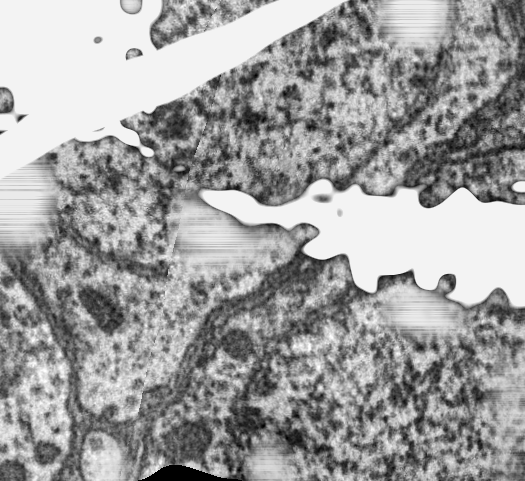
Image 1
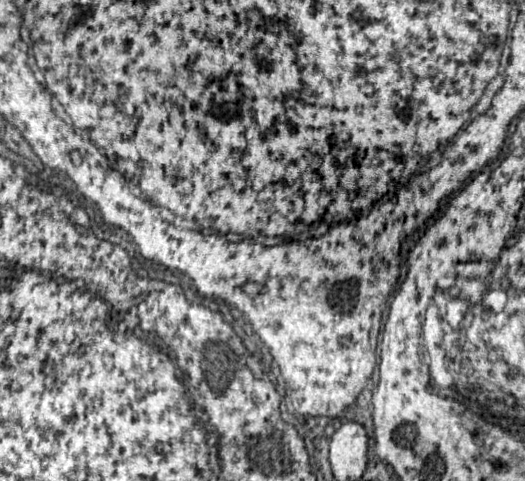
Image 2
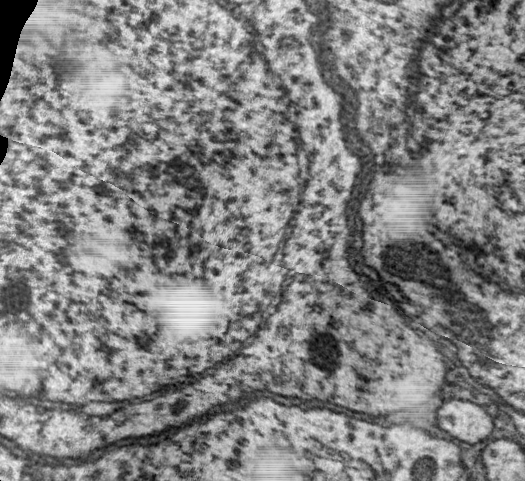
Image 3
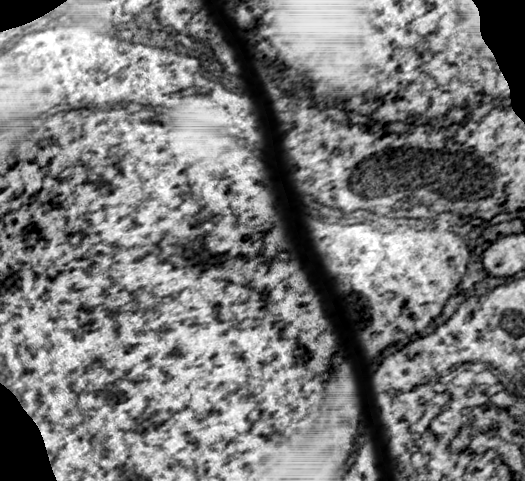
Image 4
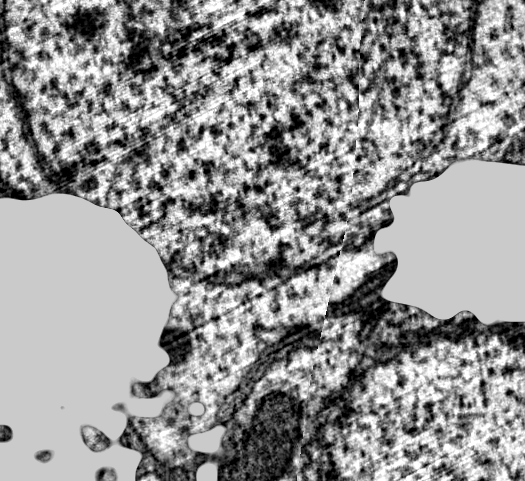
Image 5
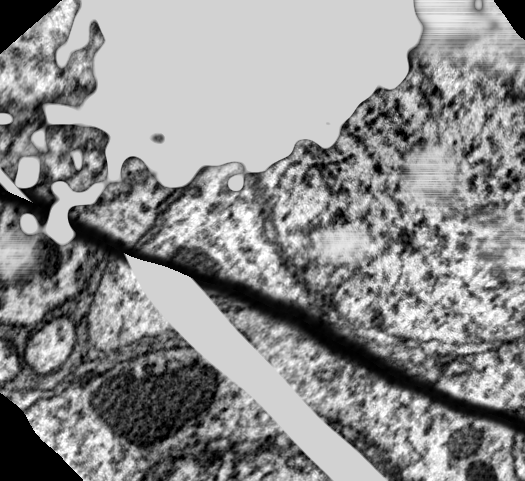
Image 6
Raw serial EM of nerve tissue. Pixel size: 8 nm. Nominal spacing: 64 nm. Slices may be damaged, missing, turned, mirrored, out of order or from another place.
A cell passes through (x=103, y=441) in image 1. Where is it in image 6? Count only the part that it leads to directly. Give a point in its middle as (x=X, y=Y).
(x=51, y=348)

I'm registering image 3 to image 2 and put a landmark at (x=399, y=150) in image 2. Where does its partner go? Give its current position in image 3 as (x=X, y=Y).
(x=183, y=358)

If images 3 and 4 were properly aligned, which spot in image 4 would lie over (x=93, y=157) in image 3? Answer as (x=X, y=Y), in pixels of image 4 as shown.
(x=107, y=318)

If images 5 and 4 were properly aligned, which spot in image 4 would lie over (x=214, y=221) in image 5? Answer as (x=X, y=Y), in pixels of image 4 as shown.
(x=284, y=283)

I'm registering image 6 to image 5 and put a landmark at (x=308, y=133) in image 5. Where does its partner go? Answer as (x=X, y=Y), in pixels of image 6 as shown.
(x=438, y=241)

